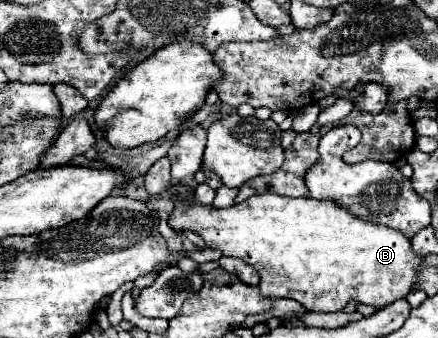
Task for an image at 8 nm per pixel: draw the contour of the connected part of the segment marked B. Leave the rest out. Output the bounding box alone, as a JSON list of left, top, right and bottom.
[168,183,420,311]

